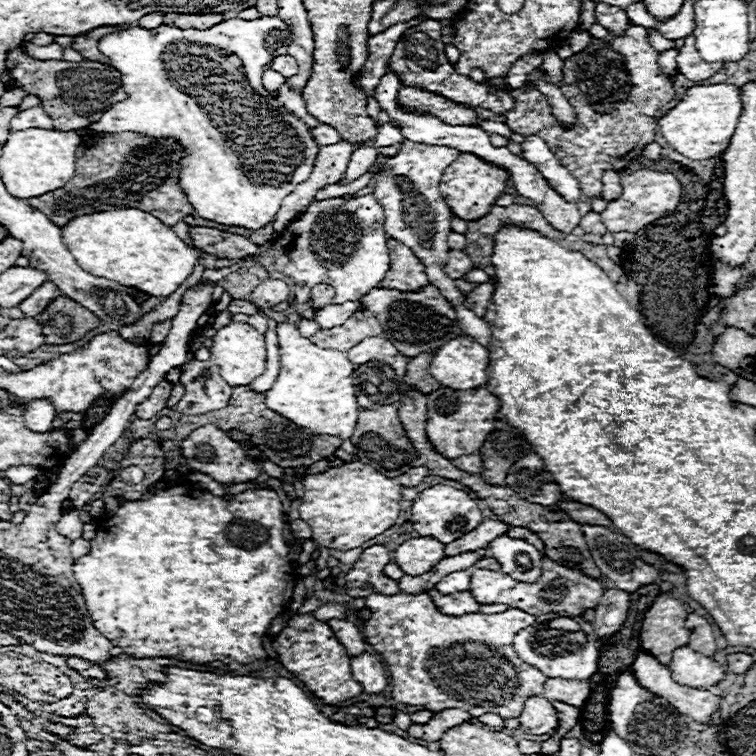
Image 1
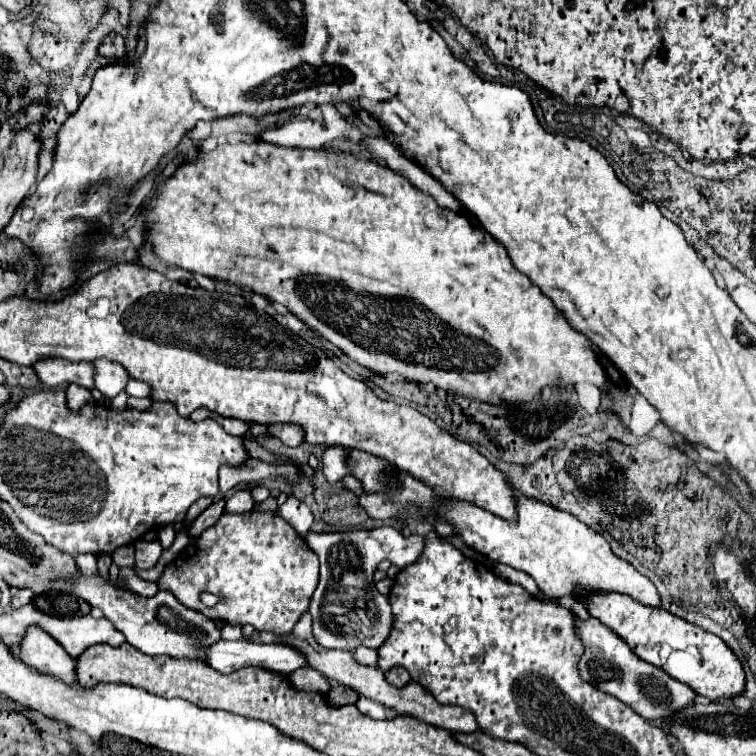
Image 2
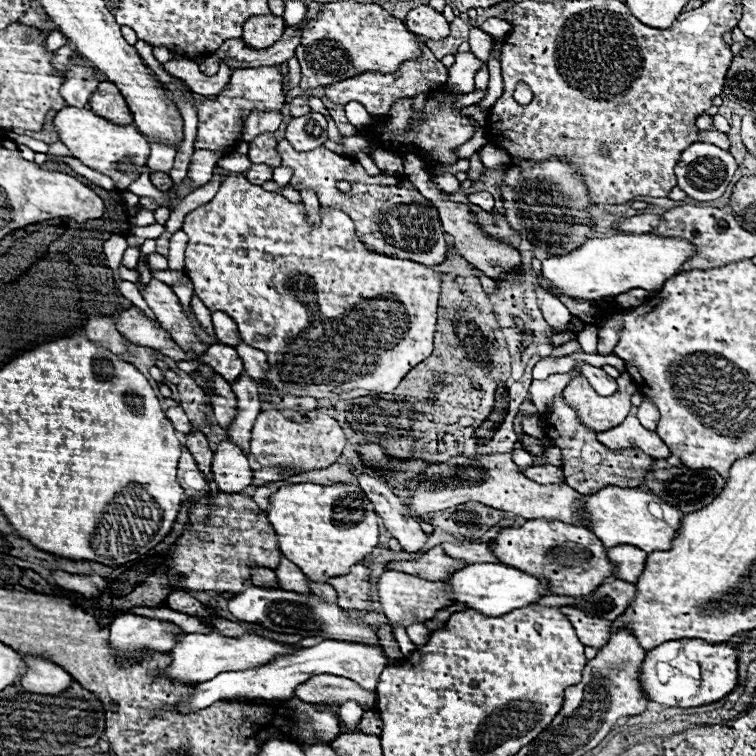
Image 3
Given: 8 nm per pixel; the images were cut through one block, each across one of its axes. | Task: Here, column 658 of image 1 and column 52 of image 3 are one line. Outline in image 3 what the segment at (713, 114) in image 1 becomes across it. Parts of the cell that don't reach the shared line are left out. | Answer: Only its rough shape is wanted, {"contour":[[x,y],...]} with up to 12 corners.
{"contour":[[88,108],[54,116],[58,140],[126,190],[150,154],[134,126]]}

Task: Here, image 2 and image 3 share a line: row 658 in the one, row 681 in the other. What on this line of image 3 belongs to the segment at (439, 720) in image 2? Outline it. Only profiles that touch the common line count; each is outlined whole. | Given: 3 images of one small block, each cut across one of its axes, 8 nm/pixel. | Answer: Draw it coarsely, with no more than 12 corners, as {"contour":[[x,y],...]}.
{"contour":[[318,674],[296,688],[312,704],[356,700],[376,706],[376,692],[348,678]]}

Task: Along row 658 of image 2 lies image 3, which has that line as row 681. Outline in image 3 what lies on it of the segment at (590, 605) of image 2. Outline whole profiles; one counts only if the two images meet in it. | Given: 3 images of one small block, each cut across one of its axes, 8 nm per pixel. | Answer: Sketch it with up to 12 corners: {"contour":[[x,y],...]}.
{"contour":[[706,640],[646,654],[654,702],[696,708],[738,686],[738,650]]}

